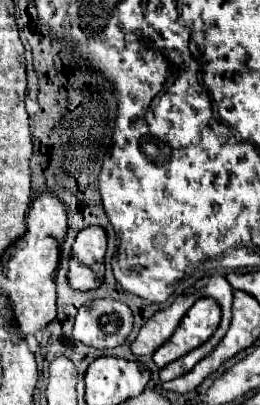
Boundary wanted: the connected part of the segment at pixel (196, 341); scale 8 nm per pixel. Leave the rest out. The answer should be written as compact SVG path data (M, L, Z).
M200 298L178 324L176 332L166 344L154 352L154 362L158 368L182 358L190 350L202 346L220 324L220 306L212 298Z

